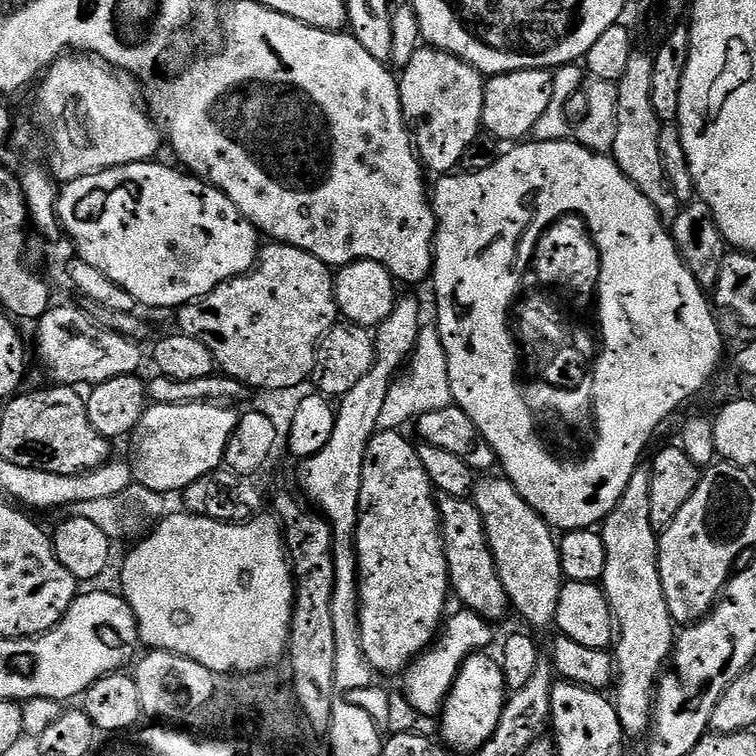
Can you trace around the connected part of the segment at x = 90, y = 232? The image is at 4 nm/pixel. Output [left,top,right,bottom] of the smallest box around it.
[58,162,262,310]

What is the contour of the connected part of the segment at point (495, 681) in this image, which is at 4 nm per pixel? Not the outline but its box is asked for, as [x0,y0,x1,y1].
[440,652,508,753]

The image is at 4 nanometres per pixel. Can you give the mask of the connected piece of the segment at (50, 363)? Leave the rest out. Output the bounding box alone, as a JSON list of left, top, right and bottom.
[36,304,146,386]

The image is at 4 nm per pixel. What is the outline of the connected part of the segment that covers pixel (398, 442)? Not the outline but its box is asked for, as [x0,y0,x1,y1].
[356,431,450,673]

